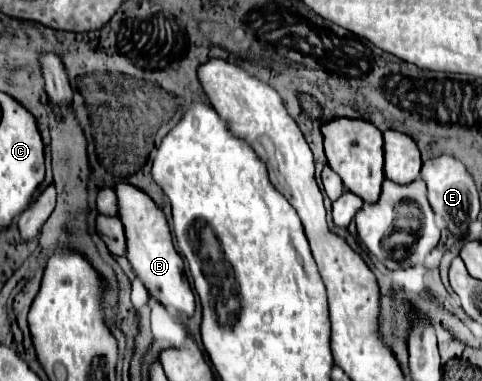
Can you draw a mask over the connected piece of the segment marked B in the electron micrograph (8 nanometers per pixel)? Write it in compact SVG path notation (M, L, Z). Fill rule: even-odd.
M118 184L116 194L120 202L120 220L126 228L126 240L128 240L126 256L136 276L142 280L152 300L156 300L162 306L172 306L176 312L184 314L186 318L192 318L196 312L196 298L184 276L184 262L172 246L170 228L166 224L164 212L136 186Z

